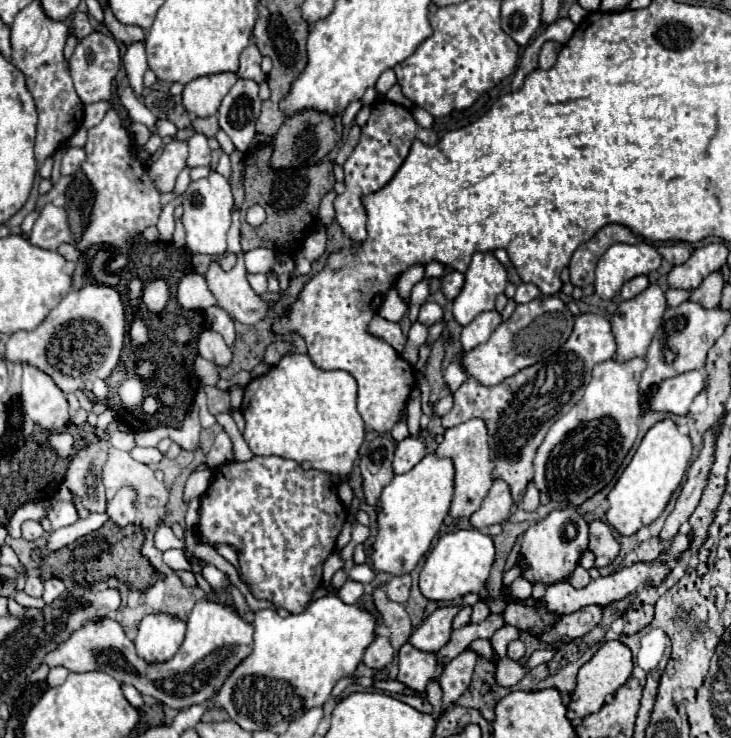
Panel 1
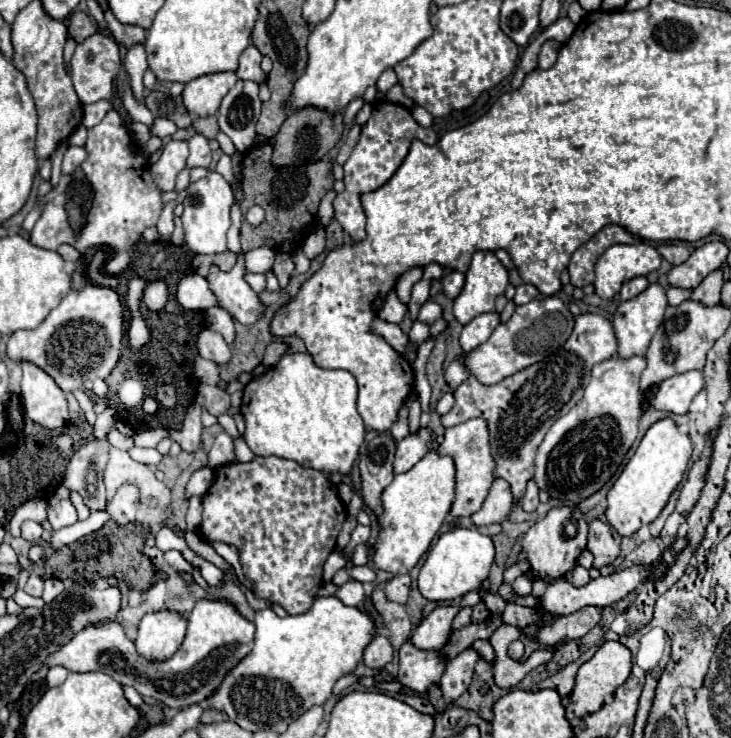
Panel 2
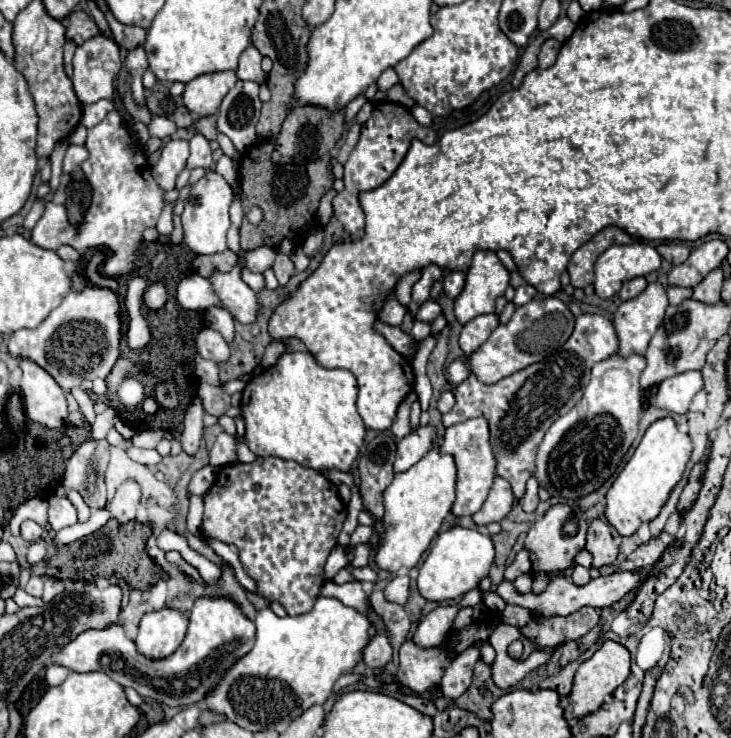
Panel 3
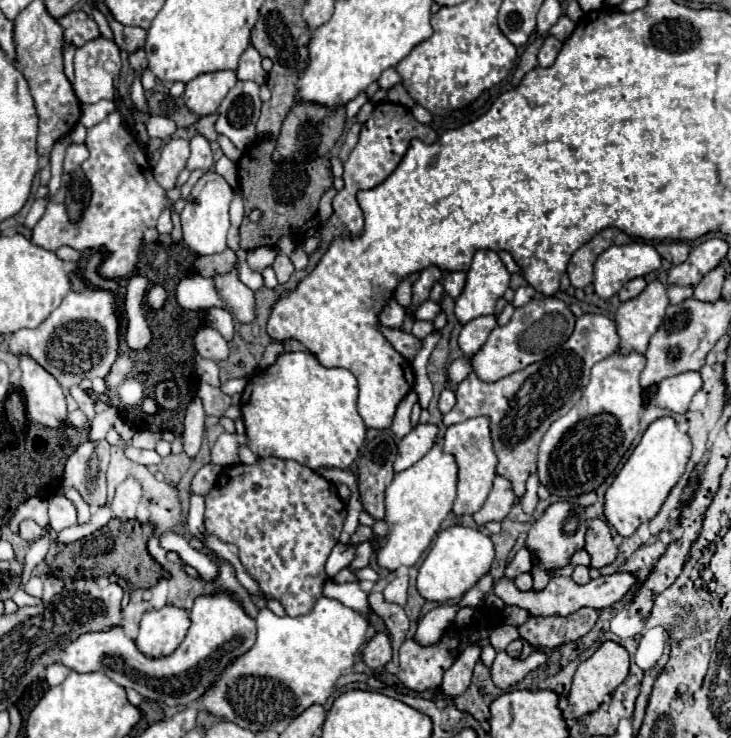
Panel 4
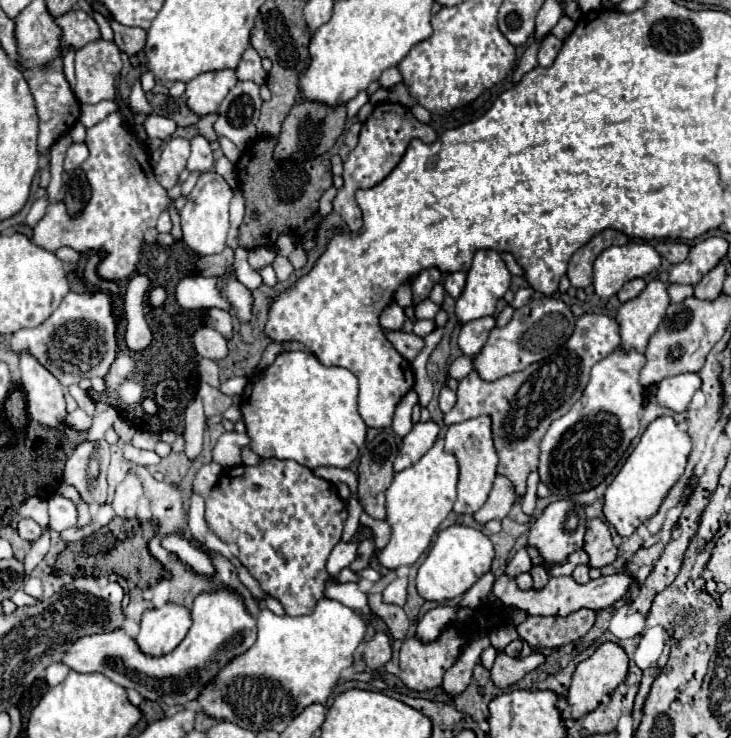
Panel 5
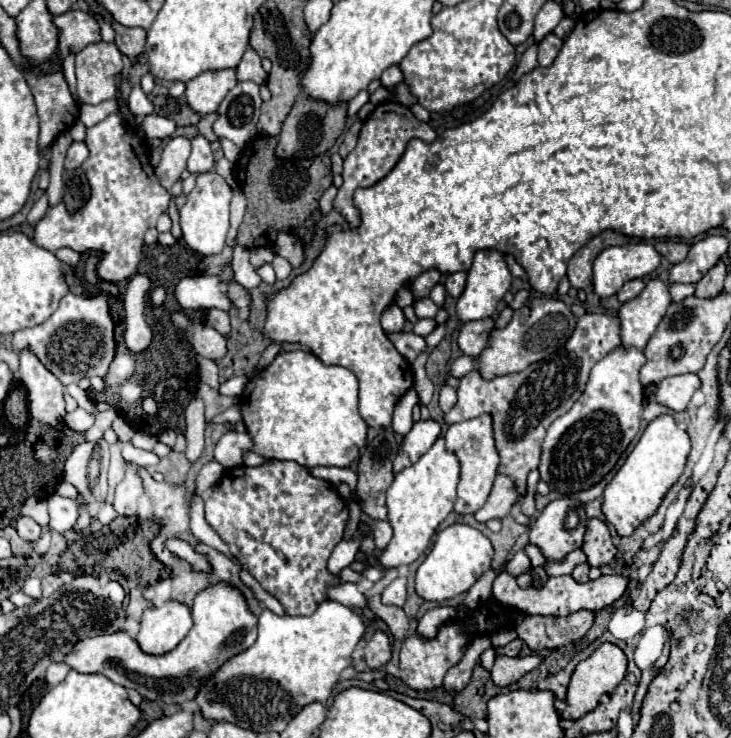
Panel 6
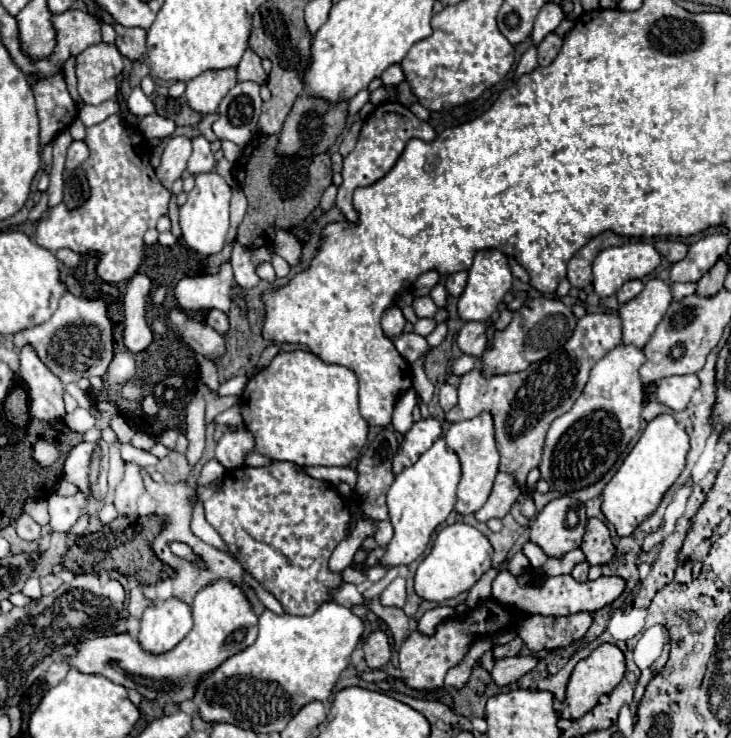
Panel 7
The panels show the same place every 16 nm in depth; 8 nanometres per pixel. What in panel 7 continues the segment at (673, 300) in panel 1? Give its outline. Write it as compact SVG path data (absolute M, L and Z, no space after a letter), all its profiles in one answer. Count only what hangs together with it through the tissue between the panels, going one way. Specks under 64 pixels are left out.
M670 284L670 290L674 300L682 300L684 296L690 296L696 292L696 284Z

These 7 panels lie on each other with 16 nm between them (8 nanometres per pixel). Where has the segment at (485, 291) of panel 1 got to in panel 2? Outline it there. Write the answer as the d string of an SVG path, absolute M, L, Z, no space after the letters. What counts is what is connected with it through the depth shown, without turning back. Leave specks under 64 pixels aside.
M476 252L466 272L466 284L454 300L454 316L464 326L478 314L492 312L496 296L504 294L508 272L492 252Z

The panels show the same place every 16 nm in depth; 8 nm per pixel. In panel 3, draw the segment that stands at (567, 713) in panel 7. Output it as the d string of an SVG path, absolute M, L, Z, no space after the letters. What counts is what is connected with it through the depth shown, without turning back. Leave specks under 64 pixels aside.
M604 642L590 660L580 664L580 668L576 672L574 688L568 696L569 705L564 710L566 720L582 718L586 714L596 712L602 706L604 698L608 694L612 694L628 676L630 676L630 652L628 652L628 648L624 648L620 642Z

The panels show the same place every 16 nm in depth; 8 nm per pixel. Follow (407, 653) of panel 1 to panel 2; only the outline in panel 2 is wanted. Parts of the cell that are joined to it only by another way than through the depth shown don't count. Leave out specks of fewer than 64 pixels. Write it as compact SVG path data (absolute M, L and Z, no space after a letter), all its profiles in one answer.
M406 642L400 648L400 672L398 672L398 682L404 686L416 690L416 692L426 692L426 688L434 682L440 682L442 670L446 668L446 662L440 658L438 652L430 650L418 650L410 642Z

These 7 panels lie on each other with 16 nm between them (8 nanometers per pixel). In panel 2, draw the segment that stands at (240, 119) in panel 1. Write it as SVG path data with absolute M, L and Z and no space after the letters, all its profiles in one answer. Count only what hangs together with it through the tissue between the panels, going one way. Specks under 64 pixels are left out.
M238 80L220 104L220 130L230 136L238 152L246 152L256 138L254 126L260 116L260 104L258 84L252 80Z

